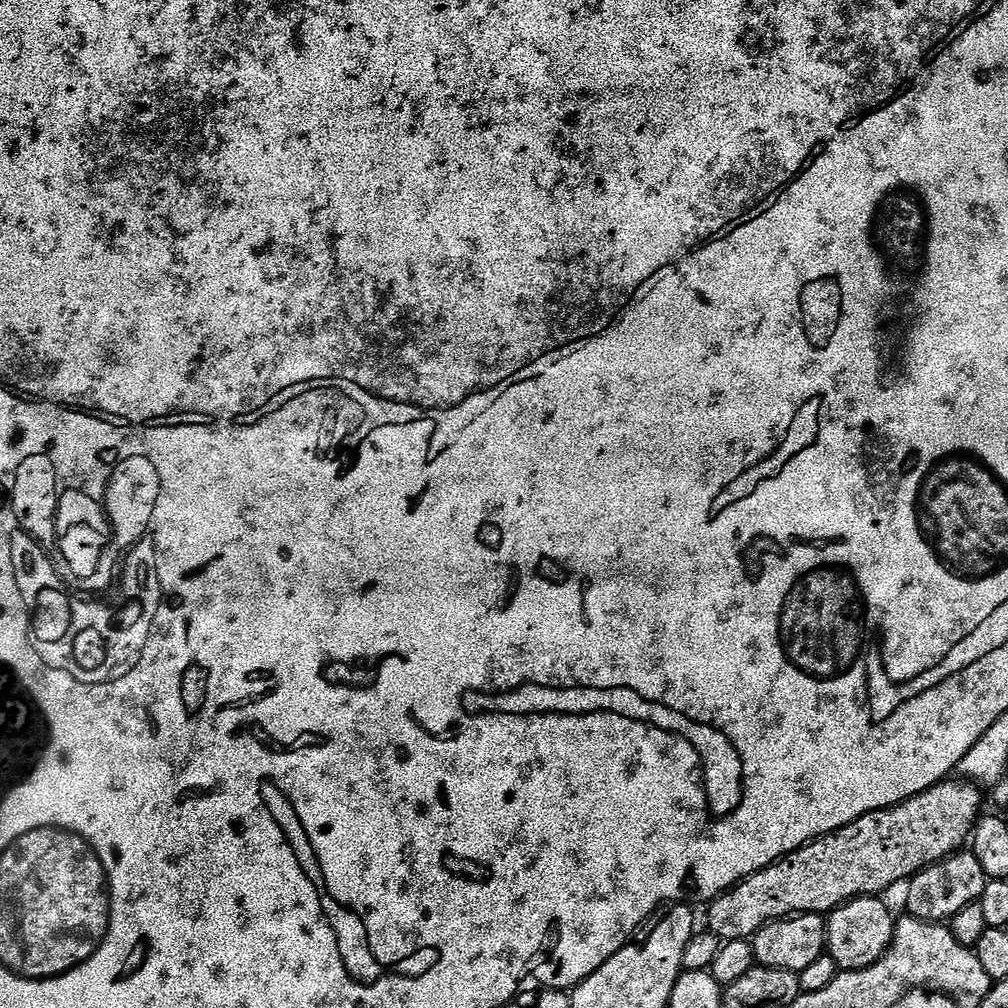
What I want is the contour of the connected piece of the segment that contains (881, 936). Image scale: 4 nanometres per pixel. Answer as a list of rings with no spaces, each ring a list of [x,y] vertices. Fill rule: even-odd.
[[[857,896],[847,904],[836,909],[827,917],[828,947],[827,955],[834,958],[837,969],[842,972],[853,972],[869,968],[886,954],[891,946],[896,929],[896,920],[892,912],[883,904],[883,899],[876,896]]]

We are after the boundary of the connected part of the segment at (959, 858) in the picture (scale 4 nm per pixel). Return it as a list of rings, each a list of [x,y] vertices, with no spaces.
[[[970,850],[955,852],[947,860],[940,860],[929,868],[917,872],[911,880],[907,881],[908,908],[907,915],[915,920],[931,920],[933,922],[951,921],[958,910],[979,901],[982,890],[986,890],[989,879],[986,870],[982,870],[978,858]]]

